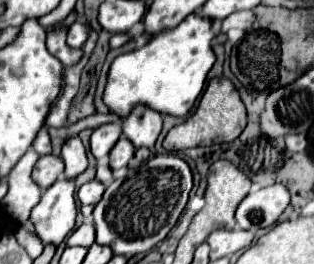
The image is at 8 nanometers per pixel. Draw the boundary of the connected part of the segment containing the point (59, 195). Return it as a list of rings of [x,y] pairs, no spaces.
[[[60,177],[34,207],[30,219],[36,227],[36,233],[44,245],[58,247],[74,227],[76,219],[74,205],[74,181]]]

